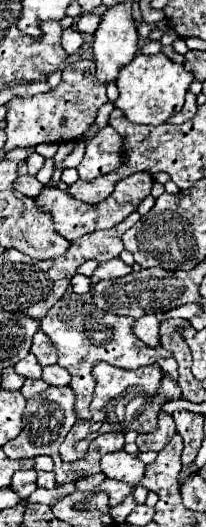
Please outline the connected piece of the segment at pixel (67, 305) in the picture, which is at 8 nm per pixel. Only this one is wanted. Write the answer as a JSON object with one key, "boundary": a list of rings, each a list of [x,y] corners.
{"boundary":[[[64,294],[50,310],[48,314],[40,320],[42,330],[50,336],[52,344],[58,350],[58,364],[64,366],[72,374],[70,388],[76,394],[76,406],[74,414],[76,418],[88,420],[92,416],[90,412],[90,402],[92,402],[92,392],[94,392],[94,376],[92,368],[98,362],[108,362],[116,368],[124,370],[134,370],[140,366],[154,364],[158,358],[170,358],[172,352],[164,350],[164,346],[148,346],[132,334],[134,320],[128,316],[114,316],[104,310],[98,310],[92,302],[92,294]]]}

